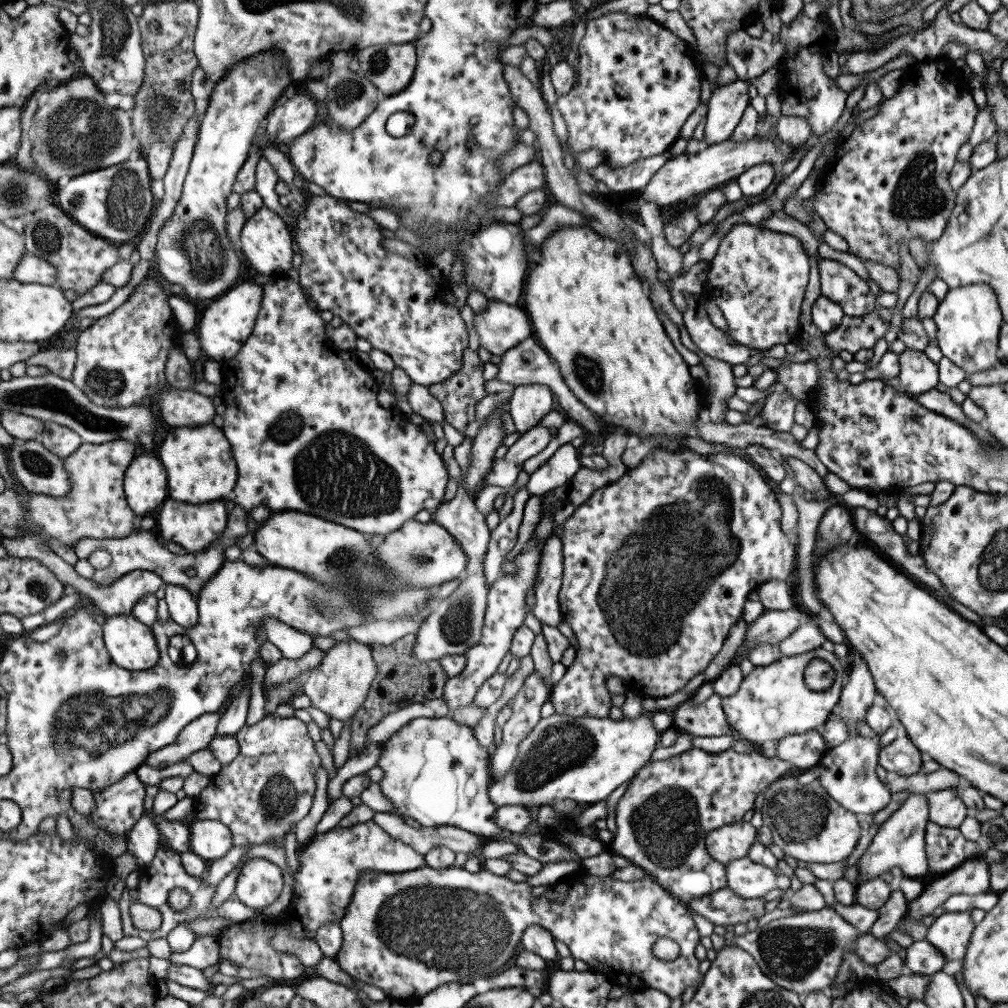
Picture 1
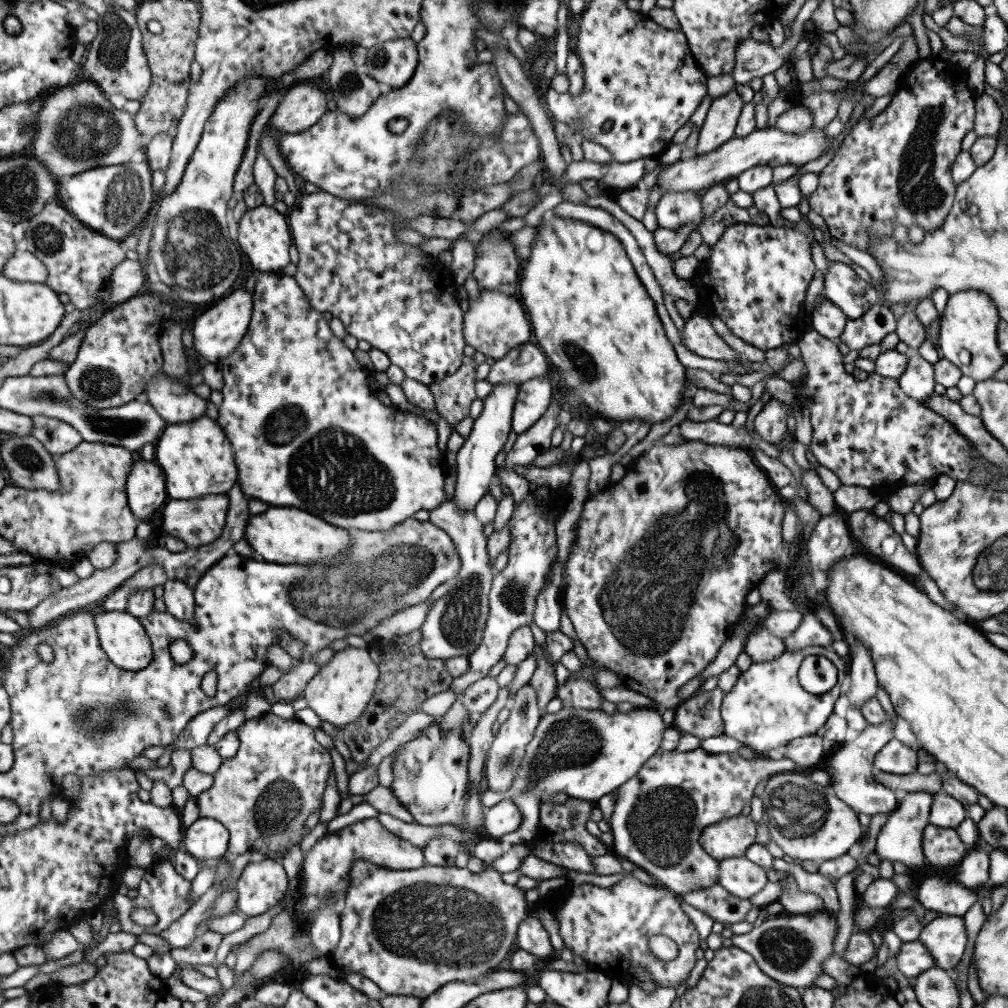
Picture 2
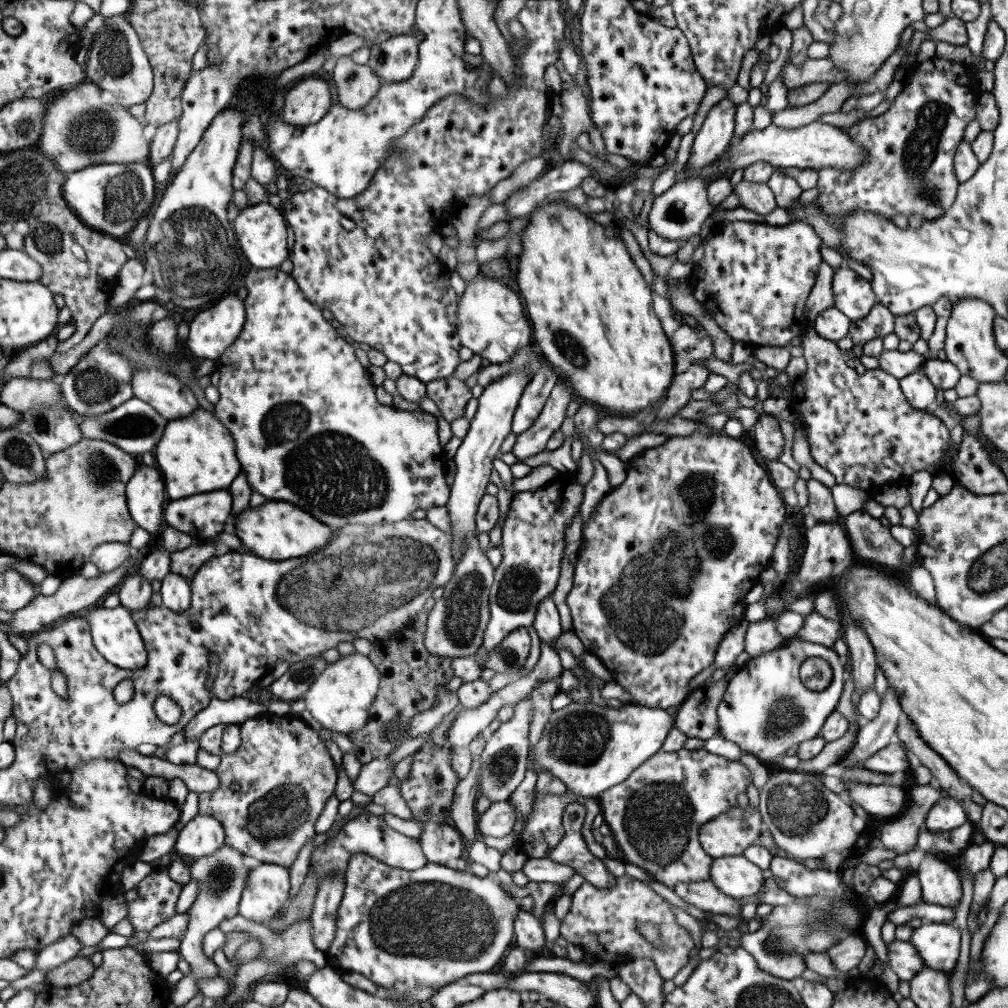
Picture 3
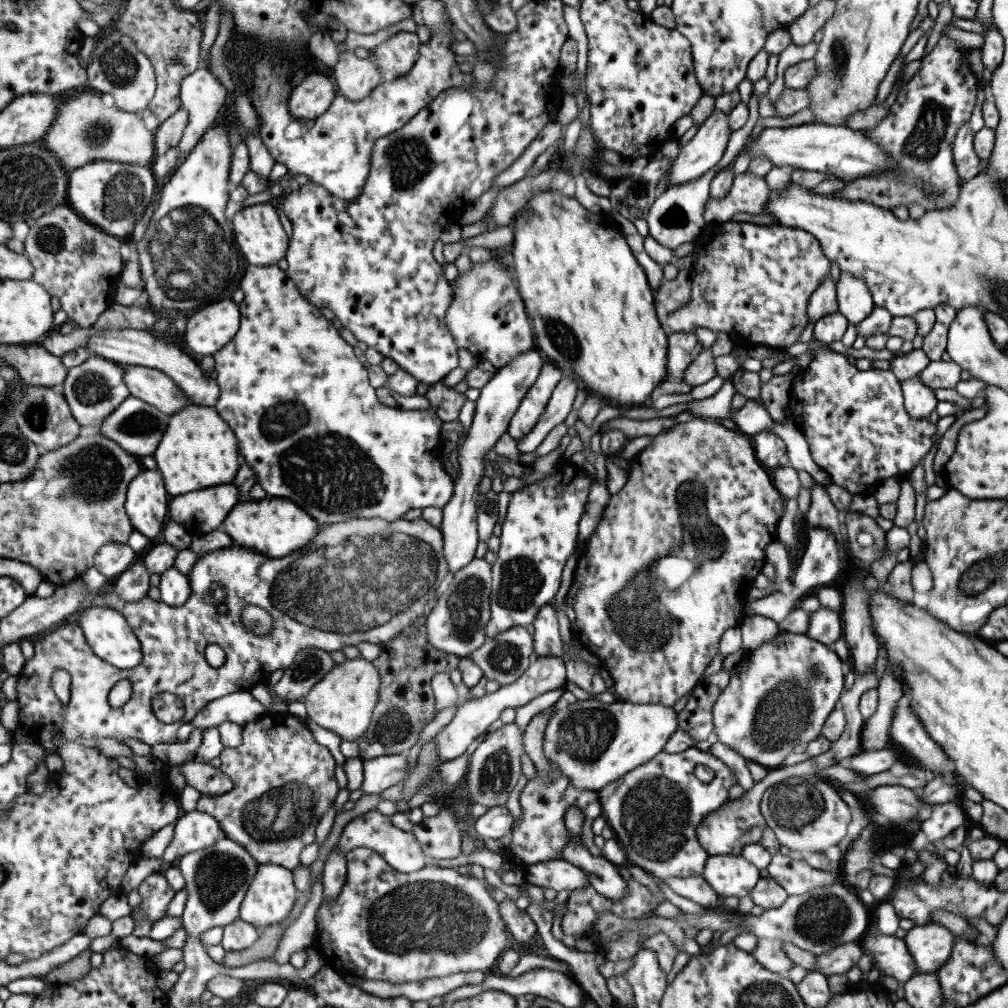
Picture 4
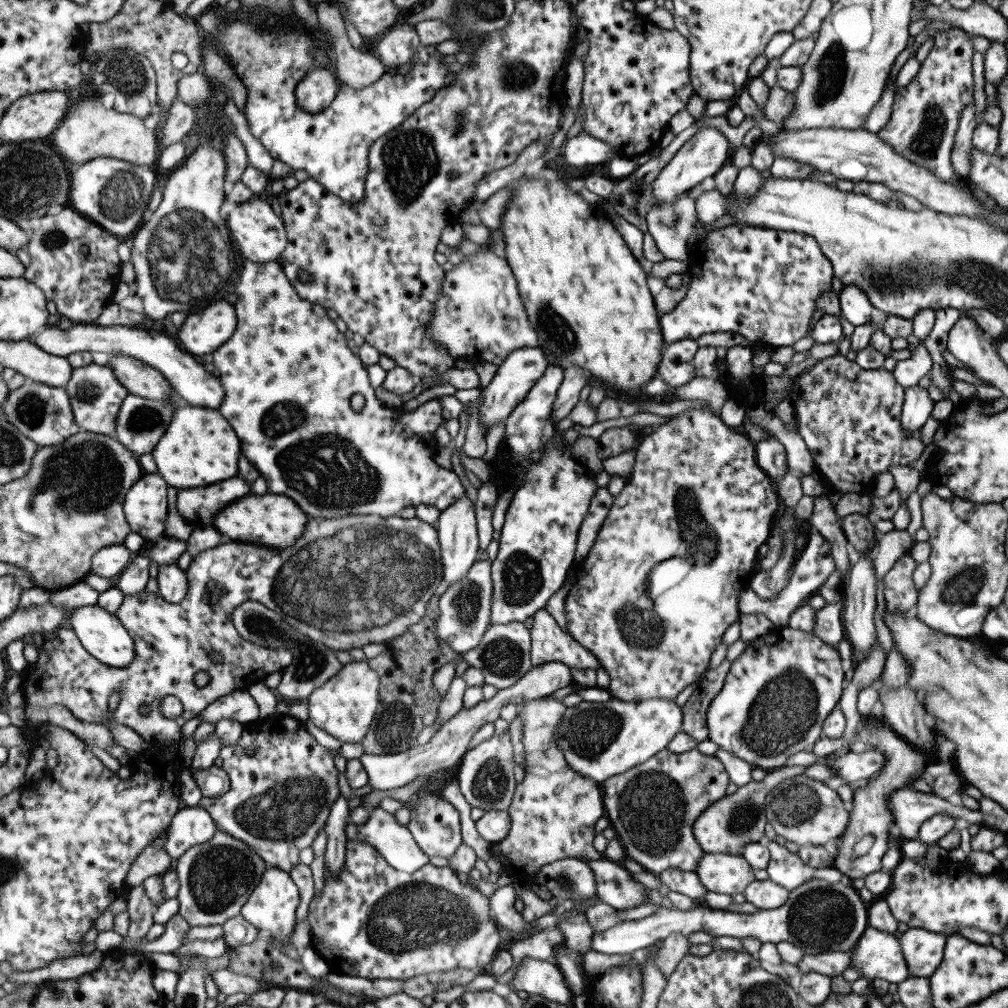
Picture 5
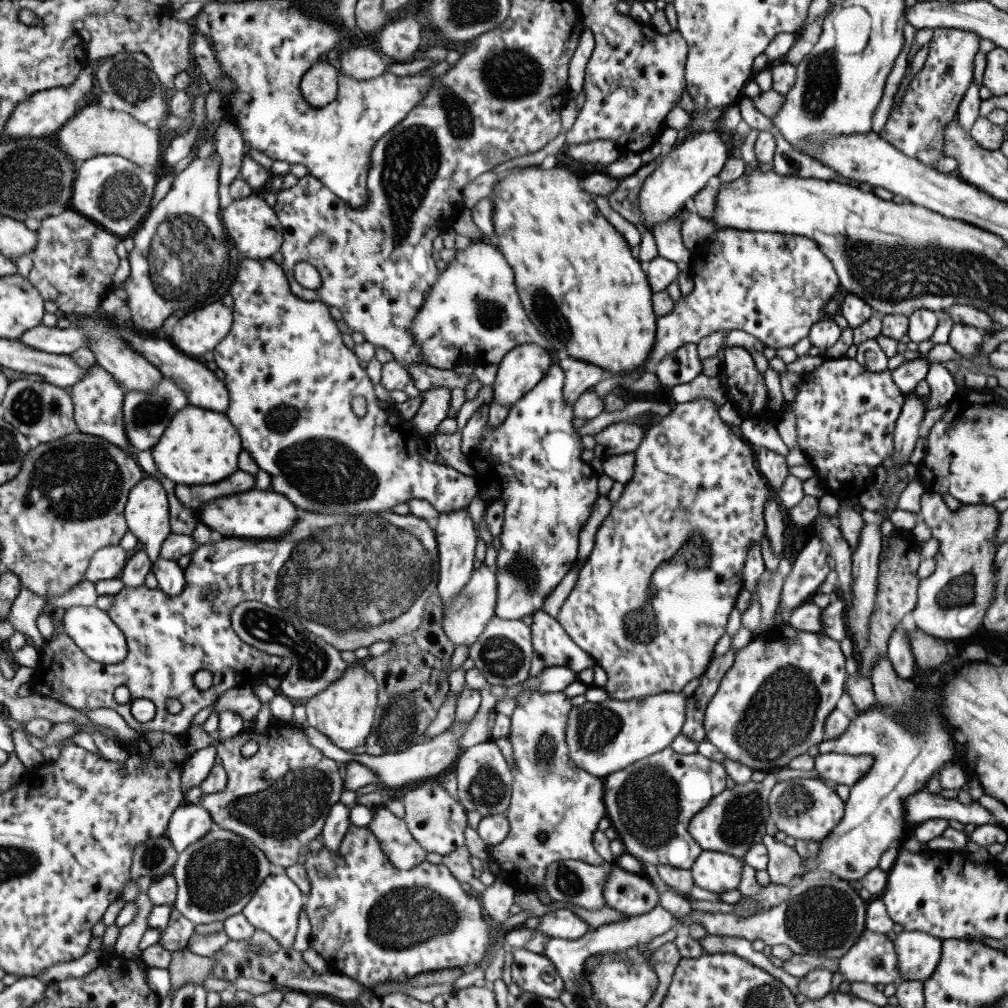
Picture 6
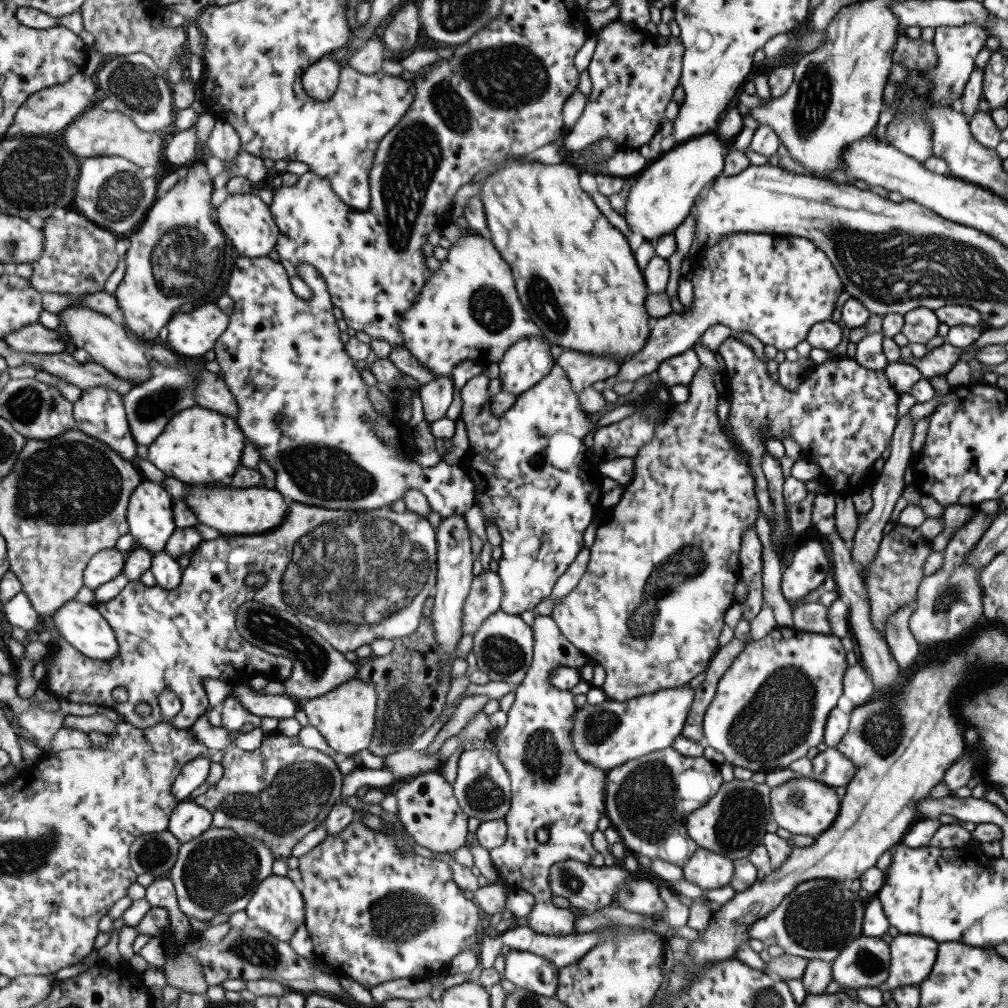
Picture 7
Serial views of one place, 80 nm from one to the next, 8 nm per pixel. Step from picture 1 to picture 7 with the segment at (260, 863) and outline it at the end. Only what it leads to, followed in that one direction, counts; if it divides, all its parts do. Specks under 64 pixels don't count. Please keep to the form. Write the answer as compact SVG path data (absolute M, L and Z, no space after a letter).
M273 874L257 887L246 911L251 920L251 925L269 931L275 938L287 942L294 937L299 927L306 922L306 899L302 889L288 875Z

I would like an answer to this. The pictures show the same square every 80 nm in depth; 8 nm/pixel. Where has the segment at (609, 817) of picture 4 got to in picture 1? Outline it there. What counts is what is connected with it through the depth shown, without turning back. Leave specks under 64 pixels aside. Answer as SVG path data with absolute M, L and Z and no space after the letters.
M691 748L687 752L681 752L677 756L673 756L667 760L655 761L653 763L645 763L633 776L633 780L627 785L622 796L619 798L615 805L615 832L612 835L607 849L615 855L622 856L626 860L629 860L630 864L639 866L642 869L645 876L653 878L656 883L661 885L667 892L676 897L683 904L687 904L696 898L706 896L709 892L715 892L726 887L727 881L725 878L724 865L720 862L713 860L709 853L706 851L704 840L707 833L713 829L717 829L724 825L731 825L733 822L740 822L743 814L748 810L753 810L753 800L758 792L762 792L766 787L779 777L783 777L783 774L791 768L792 764L779 760L779 758L765 758L760 751L754 750L752 752L745 752L743 754L737 754L733 750L725 750L725 752L709 753L699 750L699 748Z

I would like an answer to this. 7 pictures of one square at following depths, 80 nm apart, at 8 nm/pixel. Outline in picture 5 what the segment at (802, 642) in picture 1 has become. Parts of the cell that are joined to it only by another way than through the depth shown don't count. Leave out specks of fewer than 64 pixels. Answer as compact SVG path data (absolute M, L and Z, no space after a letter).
M827 604L815 611L814 625L811 630L819 640L834 645L844 638L841 618L842 605Z

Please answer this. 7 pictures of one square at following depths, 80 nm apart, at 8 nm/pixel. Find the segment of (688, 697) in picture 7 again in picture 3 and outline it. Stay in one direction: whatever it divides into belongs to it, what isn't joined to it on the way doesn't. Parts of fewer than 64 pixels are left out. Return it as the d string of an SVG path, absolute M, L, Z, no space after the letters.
M591 702L583 705L570 703L561 710L551 712L541 731L541 738L533 744L528 754L527 762L536 775L540 770L546 770L573 794L598 798L604 790L623 782L647 758L660 751L665 736L673 727L674 716L668 716L665 710L658 707L631 704L617 709L596 706Z

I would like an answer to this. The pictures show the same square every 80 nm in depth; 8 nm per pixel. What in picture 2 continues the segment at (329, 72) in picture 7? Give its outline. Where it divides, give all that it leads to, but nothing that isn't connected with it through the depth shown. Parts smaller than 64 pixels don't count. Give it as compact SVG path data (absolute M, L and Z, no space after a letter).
M305 82L296 83L285 95L271 117L273 130L299 134L327 110L321 88Z

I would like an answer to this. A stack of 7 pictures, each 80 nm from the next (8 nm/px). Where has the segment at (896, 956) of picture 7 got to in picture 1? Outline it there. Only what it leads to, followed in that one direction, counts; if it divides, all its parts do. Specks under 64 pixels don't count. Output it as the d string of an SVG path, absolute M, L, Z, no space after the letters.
M969 911L944 912L930 923L924 939L941 952L945 962L962 960L973 929Z

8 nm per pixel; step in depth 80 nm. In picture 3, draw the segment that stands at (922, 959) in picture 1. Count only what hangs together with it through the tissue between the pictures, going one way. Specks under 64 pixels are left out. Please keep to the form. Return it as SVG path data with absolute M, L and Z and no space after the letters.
M893 939L885 944L887 949L887 965L901 980L911 980L916 972L924 968L919 953L909 941Z

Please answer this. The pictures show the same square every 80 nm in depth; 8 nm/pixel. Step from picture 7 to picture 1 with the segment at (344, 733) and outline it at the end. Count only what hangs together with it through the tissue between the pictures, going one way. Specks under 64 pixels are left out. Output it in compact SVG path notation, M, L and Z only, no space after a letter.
M341 638L331 648L324 651L319 664L308 672L307 682L303 684L301 693L309 698L311 707L323 712L327 718L342 723L353 718L358 712L377 674L370 647L353 639Z

